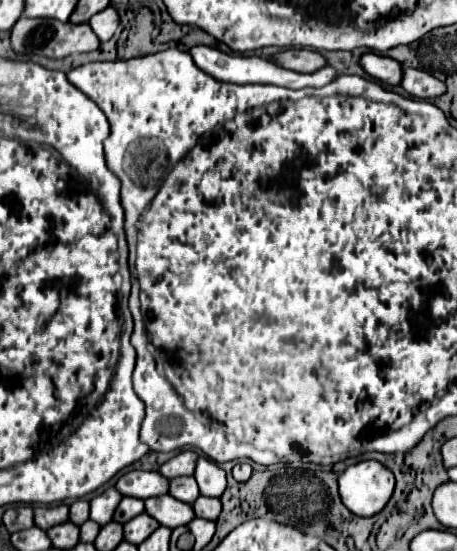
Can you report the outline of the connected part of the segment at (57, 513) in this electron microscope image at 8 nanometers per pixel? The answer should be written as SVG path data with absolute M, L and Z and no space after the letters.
M39 506L35 508L35 524L43 530L53 528L55 524L63 524L69 520L69 506Z

